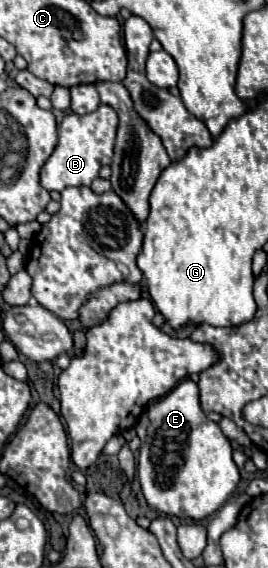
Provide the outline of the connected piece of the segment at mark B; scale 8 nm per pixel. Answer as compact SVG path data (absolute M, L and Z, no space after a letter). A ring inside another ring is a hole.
M99 105L97 111L87 115L69 113L59 125L59 143L51 157L41 167L41 185L47 191L63 191L65 187L81 187L91 185L91 181L99 175L103 165L111 163L113 143L115 143L117 115L113 107Z

